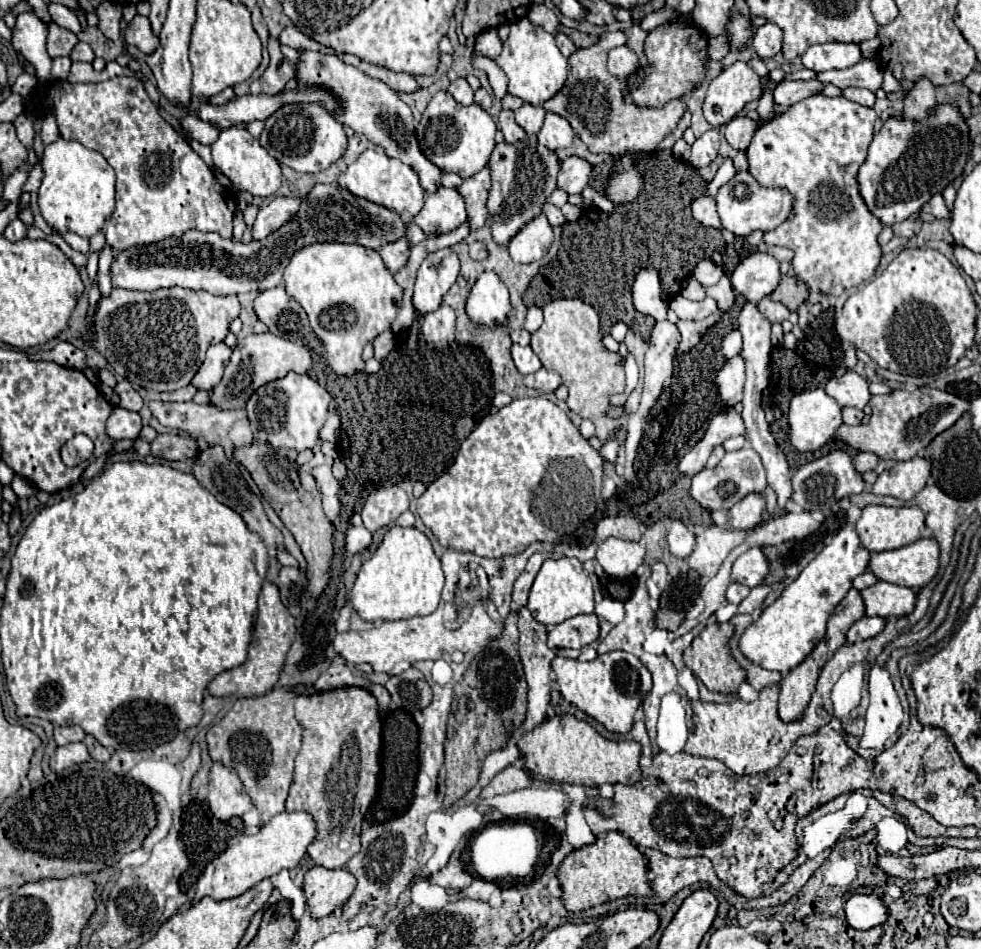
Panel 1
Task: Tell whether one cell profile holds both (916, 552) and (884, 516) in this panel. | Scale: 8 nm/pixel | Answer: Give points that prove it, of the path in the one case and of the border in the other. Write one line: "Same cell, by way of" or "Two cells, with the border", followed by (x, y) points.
Two cells, with the border (870, 554), (899, 549), (899, 547), (911, 545), (911, 543), (915, 543), (915, 541), (922, 538)

